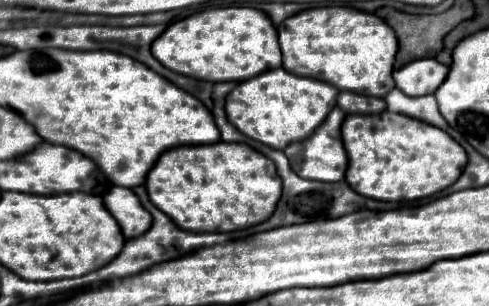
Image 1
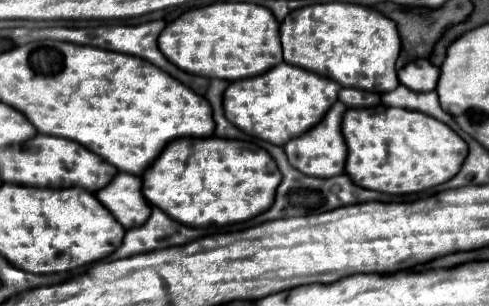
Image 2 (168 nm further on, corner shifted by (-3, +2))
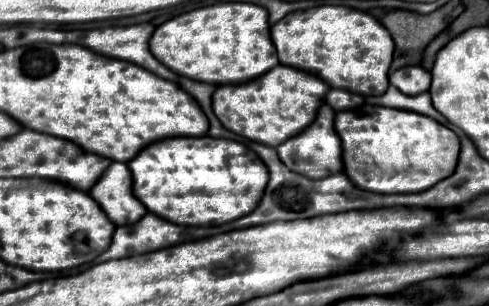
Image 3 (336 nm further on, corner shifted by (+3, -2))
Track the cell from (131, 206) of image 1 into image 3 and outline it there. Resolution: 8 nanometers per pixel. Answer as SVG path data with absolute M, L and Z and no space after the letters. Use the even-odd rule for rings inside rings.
M113 162L89 194L117 226L133 224L147 214L145 206L133 194L133 178L129 168L121 162Z

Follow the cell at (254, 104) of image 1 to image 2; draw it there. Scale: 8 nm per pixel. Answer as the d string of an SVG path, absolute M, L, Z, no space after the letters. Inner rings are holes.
M281 62L261 76L231 82L223 94L223 108L227 120L245 134L283 146L319 124L323 114L337 102L339 90L341 86L331 78Z

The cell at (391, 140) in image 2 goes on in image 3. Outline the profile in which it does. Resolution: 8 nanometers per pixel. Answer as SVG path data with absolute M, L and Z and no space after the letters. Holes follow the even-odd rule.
M363 104L335 116L335 130L343 146L343 164L349 180L367 192L403 194L421 192L453 174L459 158L459 138L429 116Z

